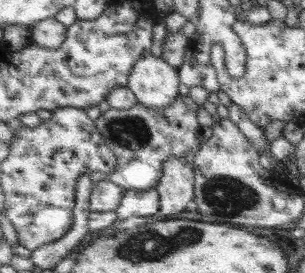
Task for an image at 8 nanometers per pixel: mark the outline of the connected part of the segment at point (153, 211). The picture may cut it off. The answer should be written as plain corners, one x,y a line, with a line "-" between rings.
126,189
118,215
121,220
131,218
131,216
154,216
159,214
159,209
157,190

